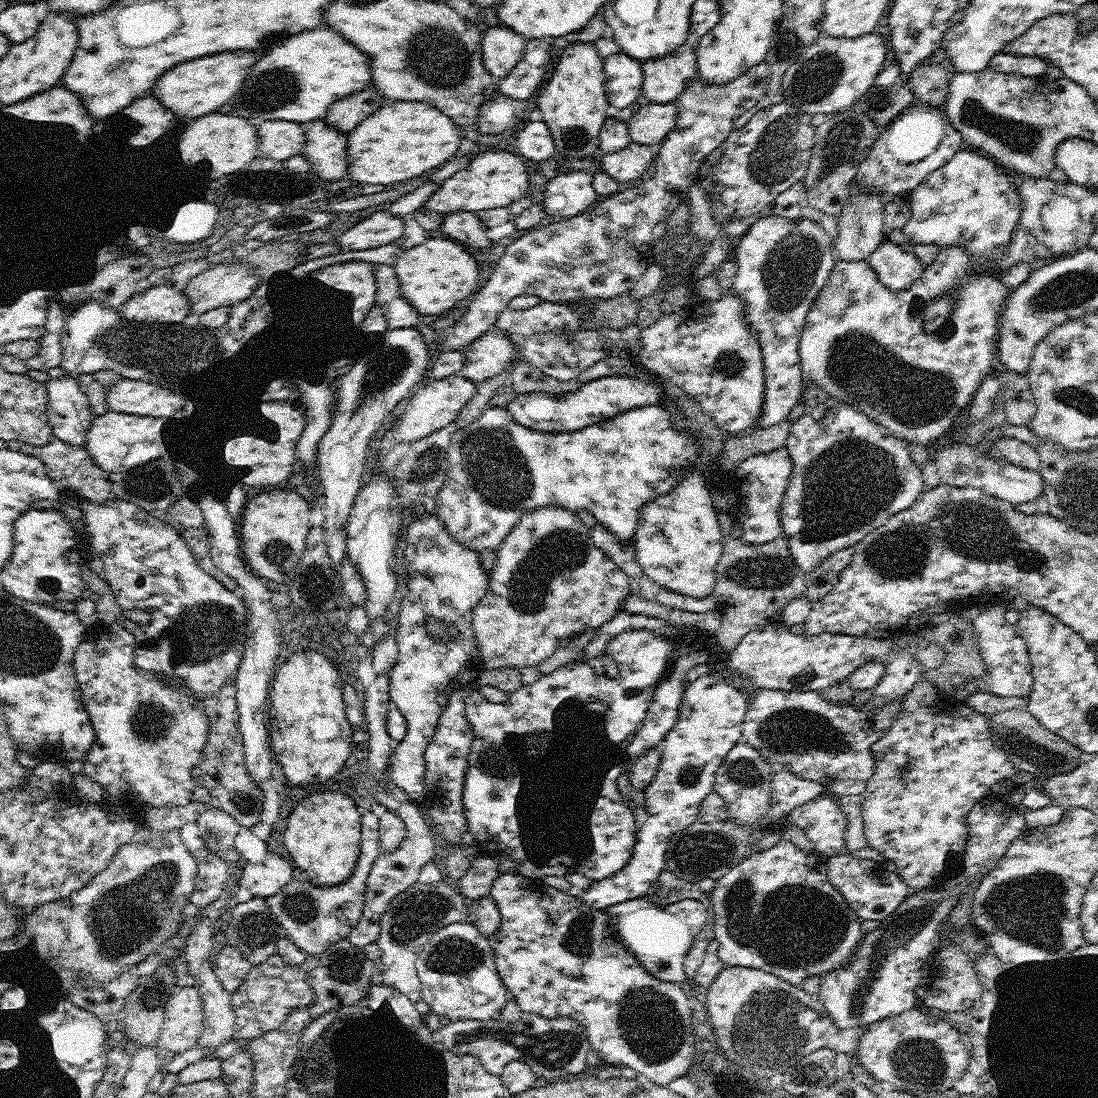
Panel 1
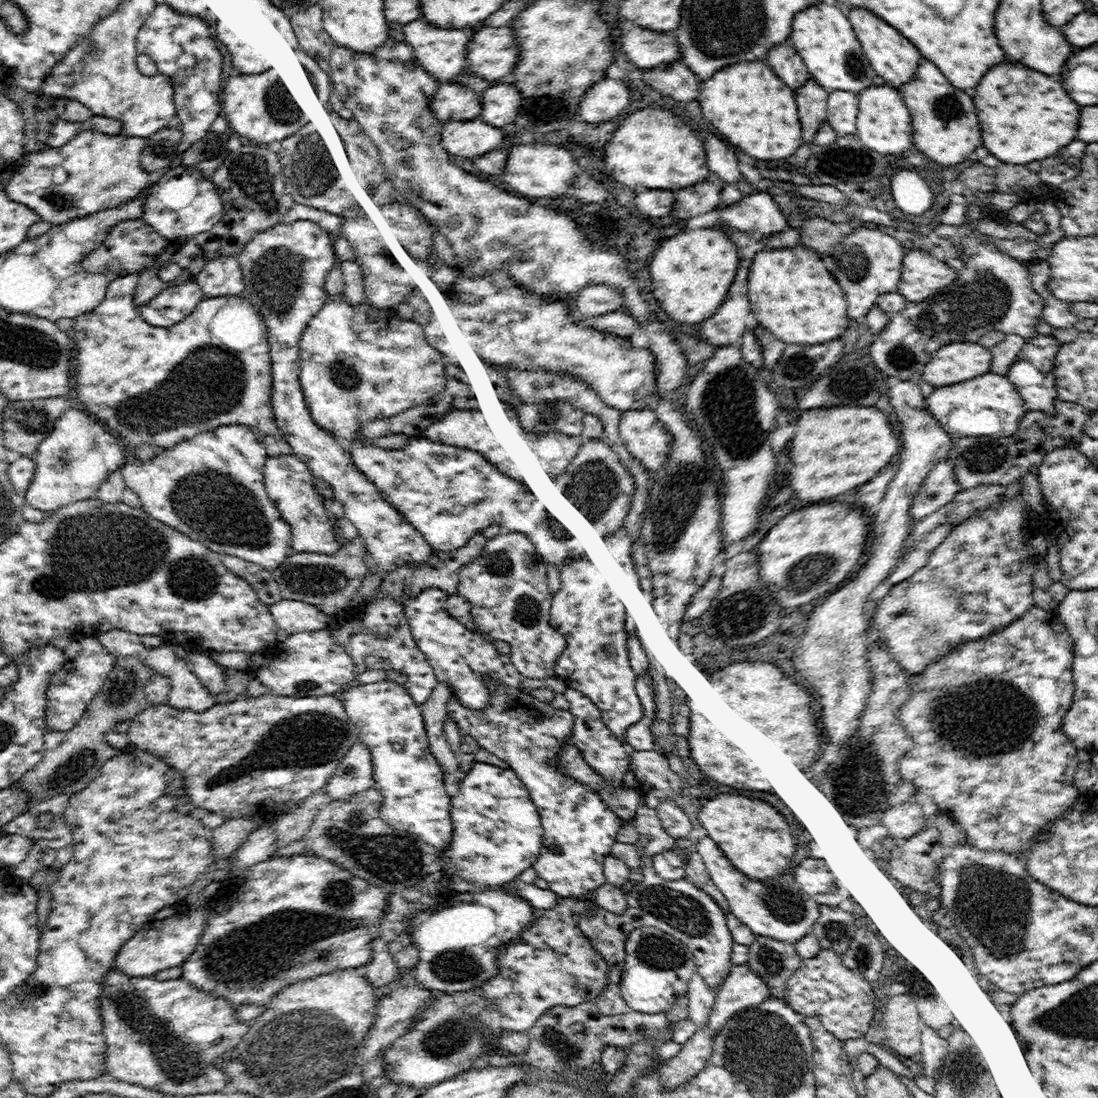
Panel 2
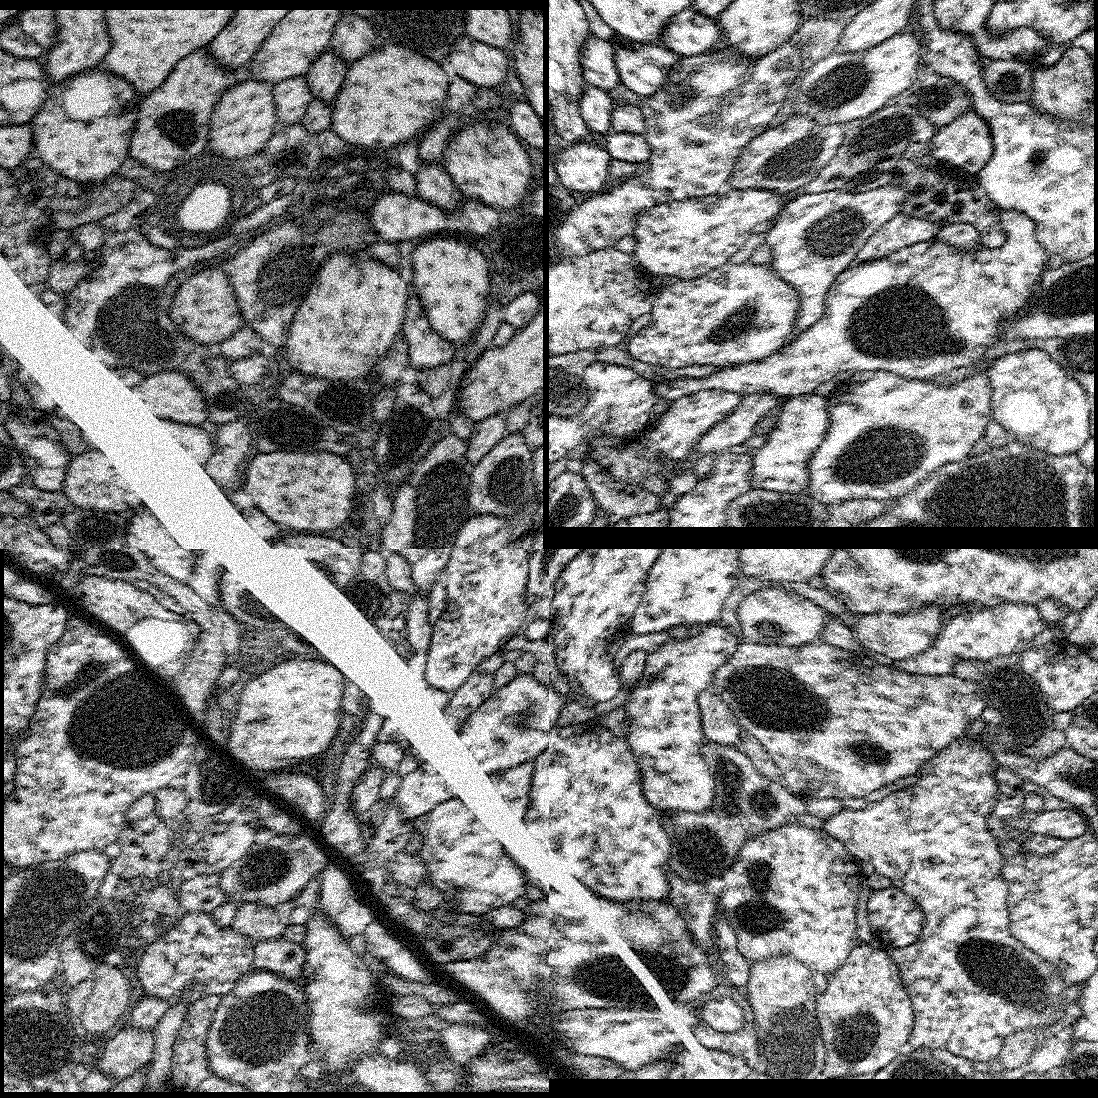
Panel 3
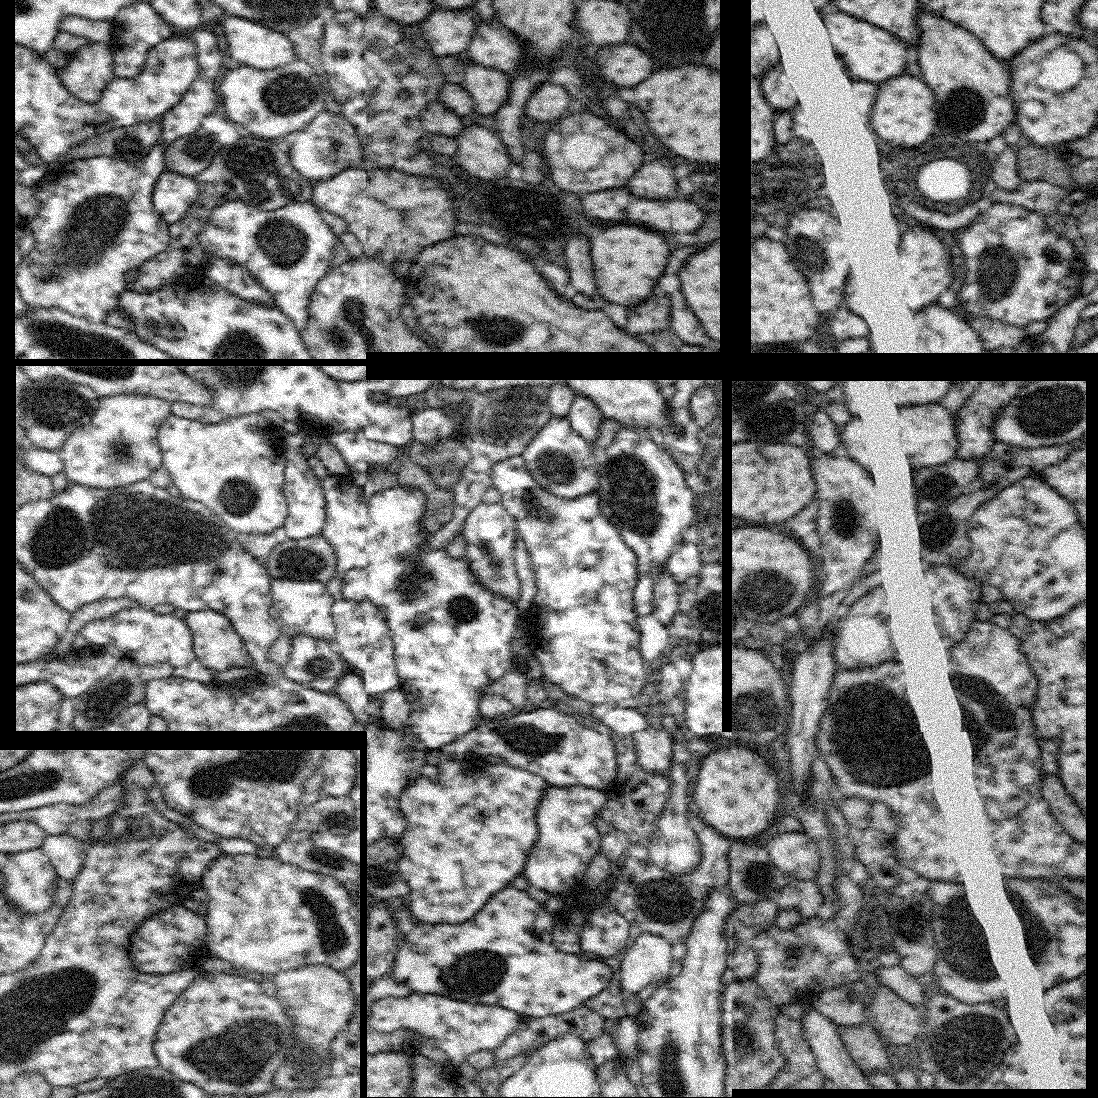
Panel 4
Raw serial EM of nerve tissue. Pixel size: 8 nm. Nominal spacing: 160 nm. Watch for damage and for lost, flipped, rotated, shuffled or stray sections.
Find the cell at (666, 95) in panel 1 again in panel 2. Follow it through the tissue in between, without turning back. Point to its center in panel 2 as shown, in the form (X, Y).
(442, 53)

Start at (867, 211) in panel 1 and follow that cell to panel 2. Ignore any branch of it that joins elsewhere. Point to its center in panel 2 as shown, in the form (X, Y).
(222, 276)

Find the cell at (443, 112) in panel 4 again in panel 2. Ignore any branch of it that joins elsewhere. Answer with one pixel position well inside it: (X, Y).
(470, 139)

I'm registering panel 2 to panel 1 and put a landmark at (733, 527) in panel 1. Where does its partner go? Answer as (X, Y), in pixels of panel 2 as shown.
(344, 537)

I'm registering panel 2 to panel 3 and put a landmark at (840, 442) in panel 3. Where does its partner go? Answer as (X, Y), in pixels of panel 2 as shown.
(251, 501)

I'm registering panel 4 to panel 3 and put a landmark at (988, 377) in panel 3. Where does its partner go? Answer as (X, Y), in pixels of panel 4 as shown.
(164, 428)

